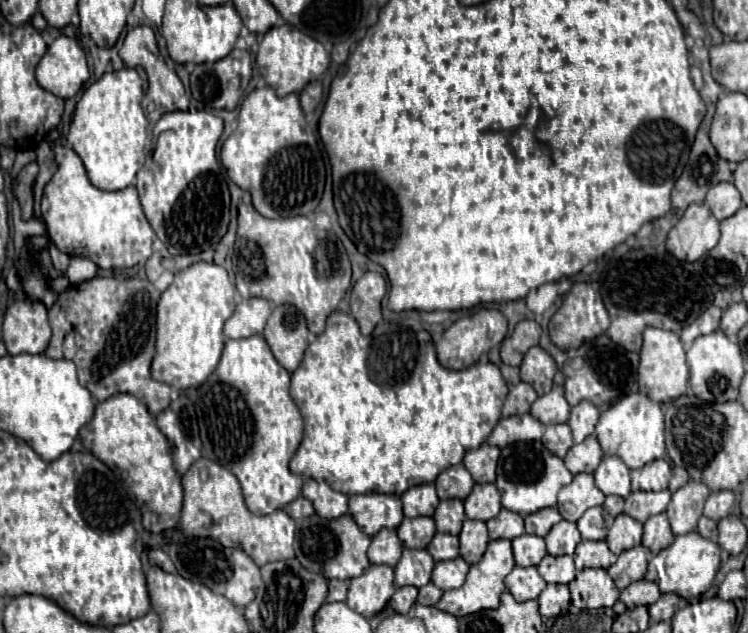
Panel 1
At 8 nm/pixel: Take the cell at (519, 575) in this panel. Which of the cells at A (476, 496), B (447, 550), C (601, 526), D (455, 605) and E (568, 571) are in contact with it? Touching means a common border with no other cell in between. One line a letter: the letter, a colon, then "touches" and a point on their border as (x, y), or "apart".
A: apart
B: apart
C: apart
D: touches (506, 576)
E: touches (541, 575)

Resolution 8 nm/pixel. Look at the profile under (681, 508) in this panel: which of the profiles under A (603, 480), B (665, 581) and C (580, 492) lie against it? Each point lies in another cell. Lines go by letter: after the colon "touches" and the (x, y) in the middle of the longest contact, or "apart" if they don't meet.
A: apart
B: touches (685, 533)
C: apart

